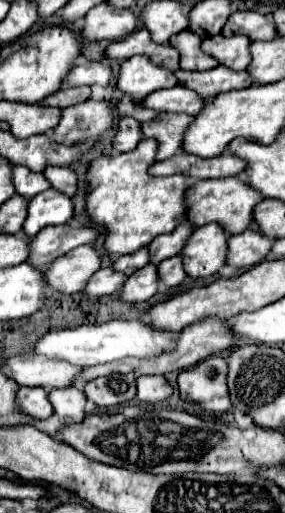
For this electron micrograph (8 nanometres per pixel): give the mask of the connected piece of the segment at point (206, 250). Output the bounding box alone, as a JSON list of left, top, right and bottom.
[180,223,228,277]

